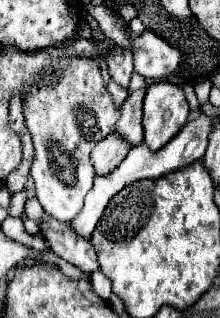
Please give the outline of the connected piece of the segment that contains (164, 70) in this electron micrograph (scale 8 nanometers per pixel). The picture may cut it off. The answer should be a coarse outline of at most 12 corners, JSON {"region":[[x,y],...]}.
{"region":[[154,32],[132,40],[134,68],[160,80],[182,64],[182,54]]}

